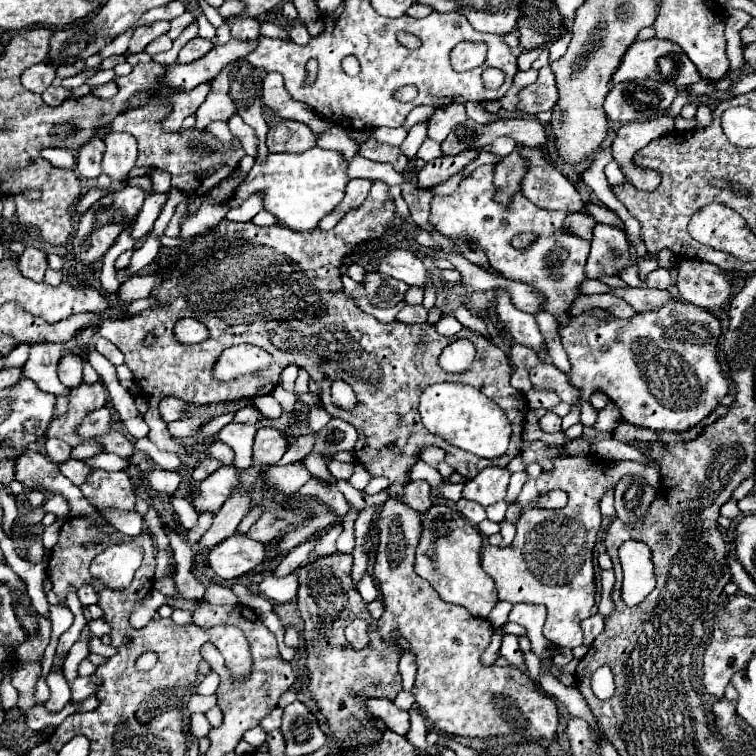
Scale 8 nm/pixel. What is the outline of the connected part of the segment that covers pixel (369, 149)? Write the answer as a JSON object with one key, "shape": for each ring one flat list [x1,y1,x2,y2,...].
{"shape":[[370,136,362,146,360,146,360,154,368,160,376,160,376,162,390,162,398,172,404,172,408,166,408,158,400,152,400,148,390,146,390,144,382,144,378,142,374,136]]}

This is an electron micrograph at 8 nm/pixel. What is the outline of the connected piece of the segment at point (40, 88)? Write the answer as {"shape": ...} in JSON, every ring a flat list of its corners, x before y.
{"shape":[[40,62,40,64,34,64,28,70,24,70,22,86,30,92,42,94,52,84,54,76,56,76,56,68,48,66,48,62]]}

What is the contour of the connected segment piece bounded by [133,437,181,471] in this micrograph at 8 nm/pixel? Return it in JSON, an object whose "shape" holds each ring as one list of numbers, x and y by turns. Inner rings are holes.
{"shape":[[147,437,137,439,133,446,135,450,145,451,160,469,177,471,181,465,176,453,160,451]]}

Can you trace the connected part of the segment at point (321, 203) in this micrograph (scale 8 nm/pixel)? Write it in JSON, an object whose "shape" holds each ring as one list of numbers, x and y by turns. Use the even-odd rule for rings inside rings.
{"shape":[[314,146,312,150,306,150,302,154,268,154,266,162,256,162,254,168,250,170,248,178,240,184,236,198,230,200,230,208,240,206,248,196,256,194,256,192,264,192,264,208,268,212,272,212,278,222,286,228,292,228,296,232,306,232,306,230,314,230,318,226,318,222,328,216,336,204,342,202,344,194,346,194,346,184,350,182,348,174,346,174,348,162,344,160,344,156,336,150,324,150]]}

